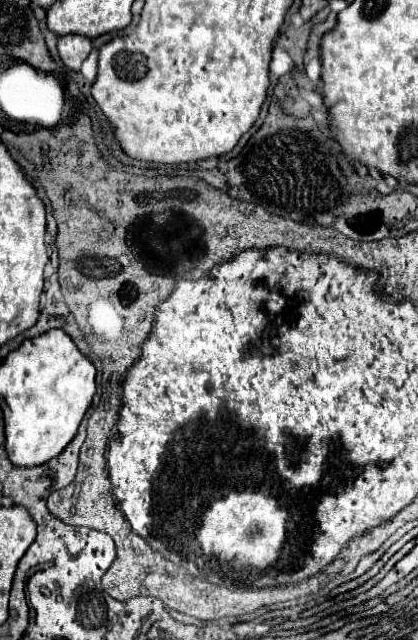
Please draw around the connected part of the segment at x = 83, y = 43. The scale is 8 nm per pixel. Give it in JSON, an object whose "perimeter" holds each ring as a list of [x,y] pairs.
{"perimeter":[[[68,34],[62,36],[58,40],[58,52],[62,62],[72,68],[72,70],[80,70],[82,62],[88,58],[88,54],[92,52],[92,40],[88,36],[80,36],[80,34]]]}

